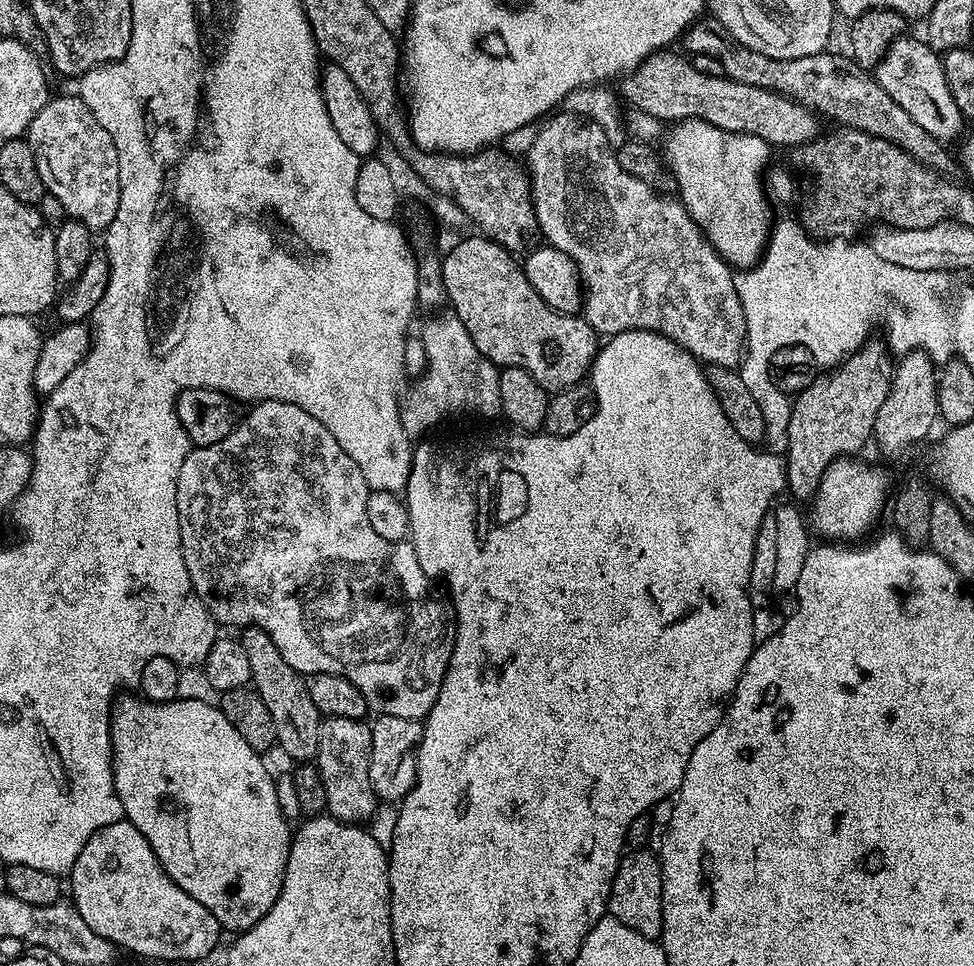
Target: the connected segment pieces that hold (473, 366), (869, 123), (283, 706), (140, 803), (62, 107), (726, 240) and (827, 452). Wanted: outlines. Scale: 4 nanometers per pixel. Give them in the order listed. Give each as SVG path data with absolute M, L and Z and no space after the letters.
M444 310L433 316L436 317L425 326L424 336L422 335L426 367L419 379L413 383L417 384L412 389L409 387L402 396L400 417L404 423L404 428L408 431L409 437L412 438L420 438L428 434L428 431L435 424L442 423L447 416L499 417L501 415L500 391L498 390L500 368L495 364L491 364L480 353L478 346L474 346L474 338L470 338L470 334L466 334L466 326L462 326L460 319L451 311Z
M711 18L696 21L684 33L680 44L681 47L684 46L683 51L687 55L716 58L722 65L723 75L732 81L780 93L826 118L828 116L838 122L837 125L858 129L859 132L890 141L920 164L933 168L937 174L952 174L952 171L957 171L958 164L953 153L951 156L941 141L926 134L926 130L922 130L922 126L918 126L918 122L914 122L914 118L898 102L894 102L869 73L847 55L844 57L830 54L831 51L825 50L803 58L770 58L769 55L743 46L721 23Z
M249 626L239 633L238 636L241 646L246 650L246 658L250 658L250 674L252 675L251 687L262 698L262 702L266 702L266 710L270 710L270 718L274 718L274 730L276 731L276 744L281 748L290 759L296 760L295 762L312 762L315 761L317 754L319 754L319 734L322 717L318 706L314 706L313 700L310 699L308 693L308 681L301 673L294 670L294 666L290 666L290 662L286 662L286 658L282 658L282 654L278 650L278 646L274 646L274 638L270 638L270 634L266 634L266 630L255 626Z
M132 694L121 695L110 709L112 714L112 773L116 796L122 802L124 815L134 827L142 830L146 842L150 842L150 850L154 850L166 874L179 888L186 890L190 898L202 902L202 906L206 906L208 913L220 923L221 929L228 931L229 928L232 934L245 932L247 928L254 927L268 913L270 906L274 906L282 890L284 871L292 845L293 829L290 827L290 821L284 817L278 806L276 780L268 773L268 768L264 765L265 757L254 751L250 742L246 742L246 738L242 738L242 734L238 734L238 730L230 726L230 718L226 718L224 711L215 703L207 704L204 700L184 700L184 698L160 703L141 698L136 694L135 696L128 695Z
M76 94L49 99L34 122L30 122L26 139L34 150L34 162L38 162L45 192L62 202L71 219L81 220L93 230L106 230L114 222L120 201L118 150L114 138L94 118L90 106Z
M682 120L669 128L672 129L664 140L662 160L672 167L672 176L680 187L680 203L717 254L733 269L757 264L774 227L773 205L766 191L766 169L773 149L762 138L727 132L705 120Z
M869 339L857 352L852 352L843 364L831 369L827 374L817 375L815 382L806 386L795 397L792 413L788 416L788 466L787 491L797 496L797 501L811 501L816 495L818 486L833 462L841 458L852 458L864 448L864 443L873 439L874 422L878 418L878 410L882 410L882 402L886 402L886 394L890 394L894 356L887 343Z

